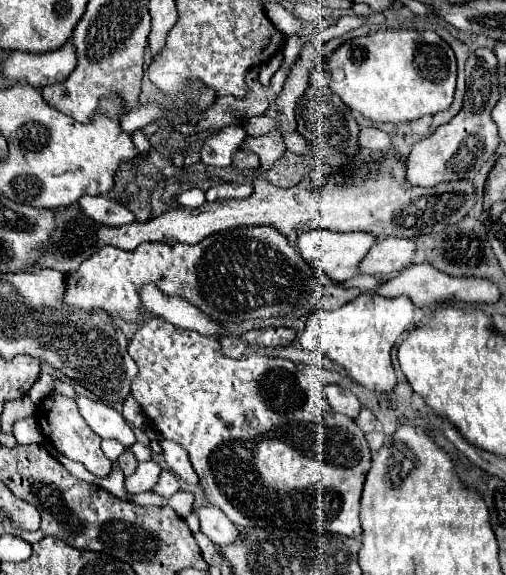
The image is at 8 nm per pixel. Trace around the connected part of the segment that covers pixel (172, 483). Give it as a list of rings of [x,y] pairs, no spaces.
[[[162,471],[152,491],[154,491],[154,493],[158,493],[158,495],[162,495],[162,497],[170,497],[170,495],[172,495],[172,493],[176,493],[178,489],[180,489],[178,479],[176,479],[170,471]]]

